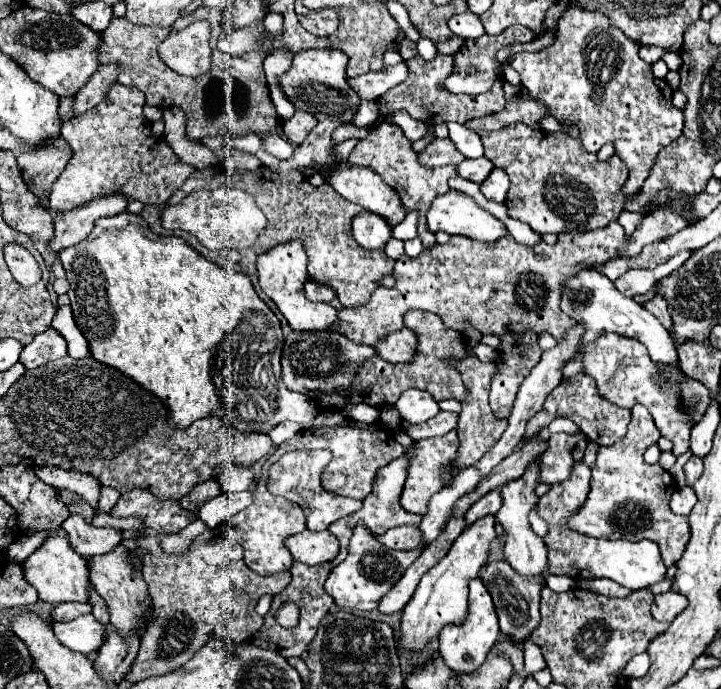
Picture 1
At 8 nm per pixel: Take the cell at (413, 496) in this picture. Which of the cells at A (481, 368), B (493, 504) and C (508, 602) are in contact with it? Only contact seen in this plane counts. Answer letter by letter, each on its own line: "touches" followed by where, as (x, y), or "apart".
A: touches (457, 449)
B: apart
C: apart

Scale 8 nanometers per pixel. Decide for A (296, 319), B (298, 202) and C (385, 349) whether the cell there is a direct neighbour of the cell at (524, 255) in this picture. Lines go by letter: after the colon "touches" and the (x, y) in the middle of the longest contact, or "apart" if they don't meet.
A: touches (338, 320)
B: touches (367, 303)
C: touches (388, 334)

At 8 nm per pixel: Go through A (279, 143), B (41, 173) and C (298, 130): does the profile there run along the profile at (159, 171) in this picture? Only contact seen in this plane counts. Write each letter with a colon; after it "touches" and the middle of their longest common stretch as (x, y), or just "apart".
A: apart
B: touches (66, 162)
C: apart

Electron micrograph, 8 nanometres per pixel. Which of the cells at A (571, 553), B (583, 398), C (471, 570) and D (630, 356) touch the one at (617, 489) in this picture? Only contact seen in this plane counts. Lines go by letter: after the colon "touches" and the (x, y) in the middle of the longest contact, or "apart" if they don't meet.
A: touches (624, 539)
B: touches (624, 434)
C: apart
D: touches (650, 415)

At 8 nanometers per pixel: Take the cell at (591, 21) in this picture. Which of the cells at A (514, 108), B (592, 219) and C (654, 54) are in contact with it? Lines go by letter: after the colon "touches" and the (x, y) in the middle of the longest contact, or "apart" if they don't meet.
A: touches (536, 99)
B: touches (585, 147)
C: touches (642, 58)

